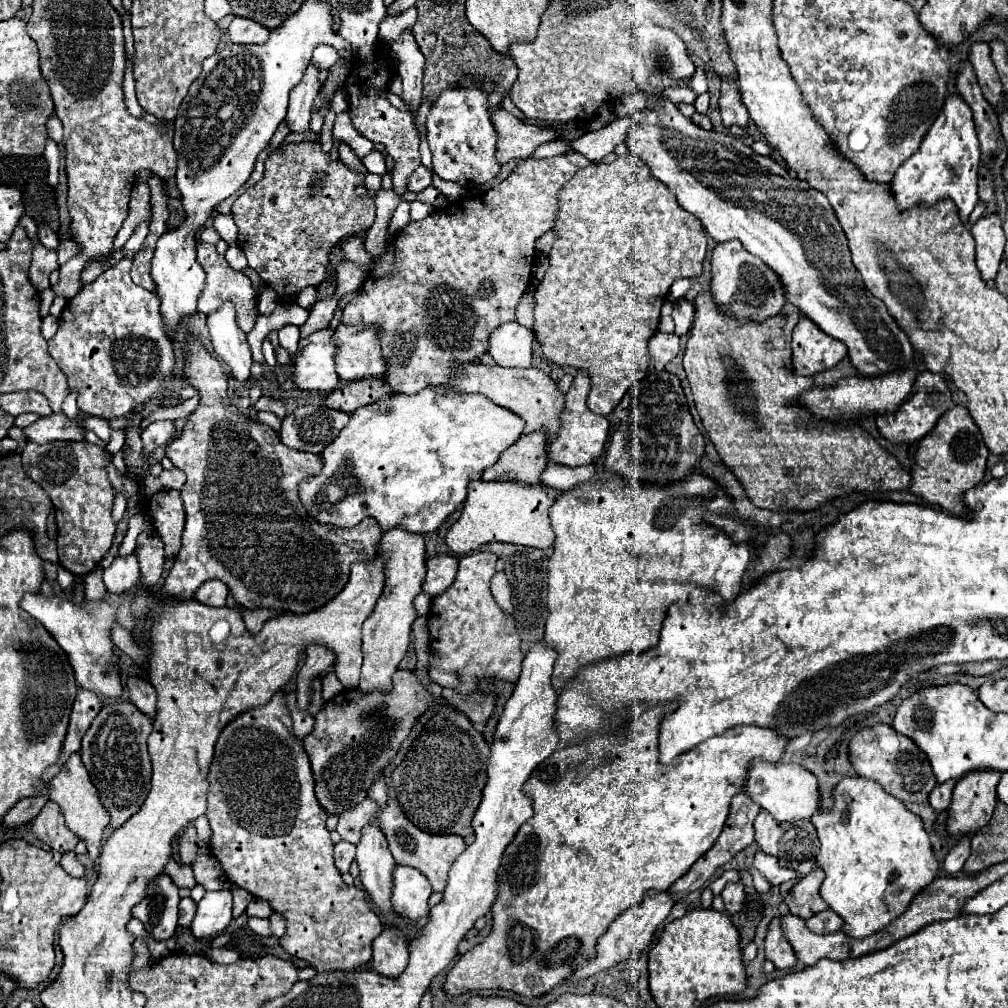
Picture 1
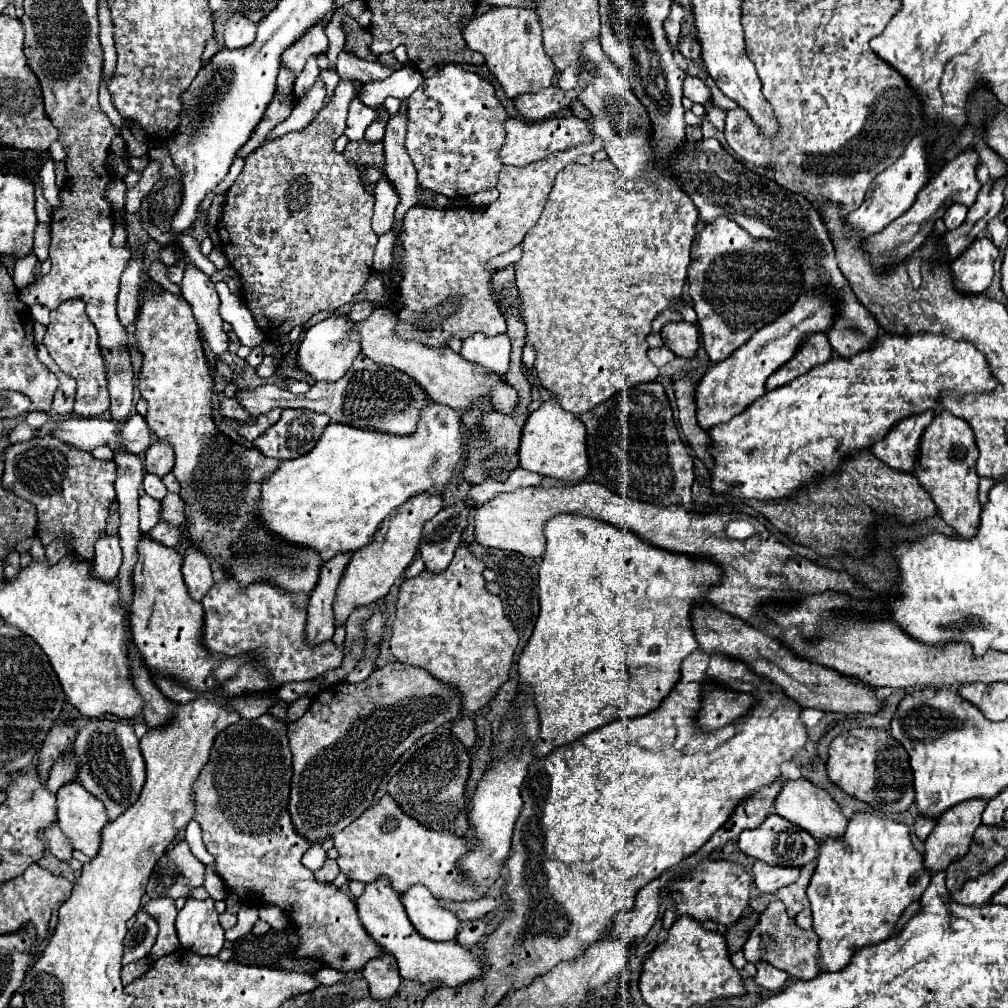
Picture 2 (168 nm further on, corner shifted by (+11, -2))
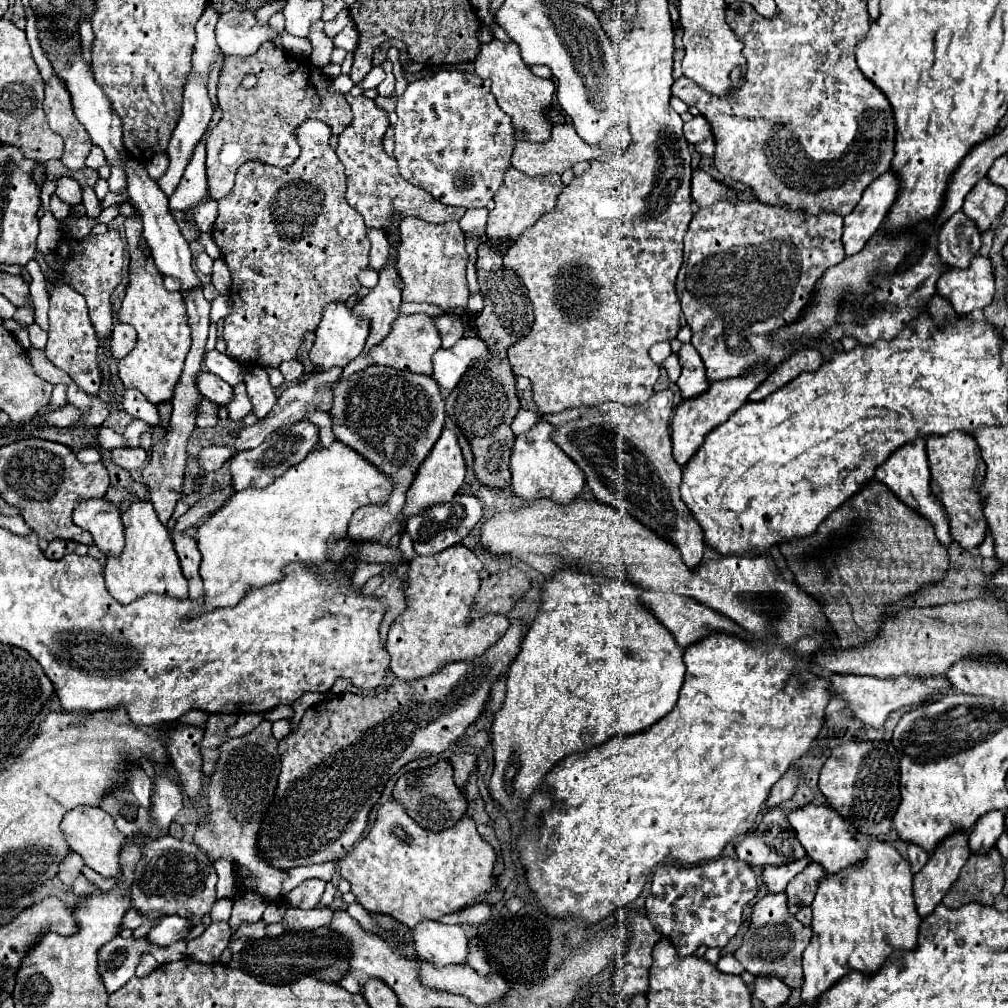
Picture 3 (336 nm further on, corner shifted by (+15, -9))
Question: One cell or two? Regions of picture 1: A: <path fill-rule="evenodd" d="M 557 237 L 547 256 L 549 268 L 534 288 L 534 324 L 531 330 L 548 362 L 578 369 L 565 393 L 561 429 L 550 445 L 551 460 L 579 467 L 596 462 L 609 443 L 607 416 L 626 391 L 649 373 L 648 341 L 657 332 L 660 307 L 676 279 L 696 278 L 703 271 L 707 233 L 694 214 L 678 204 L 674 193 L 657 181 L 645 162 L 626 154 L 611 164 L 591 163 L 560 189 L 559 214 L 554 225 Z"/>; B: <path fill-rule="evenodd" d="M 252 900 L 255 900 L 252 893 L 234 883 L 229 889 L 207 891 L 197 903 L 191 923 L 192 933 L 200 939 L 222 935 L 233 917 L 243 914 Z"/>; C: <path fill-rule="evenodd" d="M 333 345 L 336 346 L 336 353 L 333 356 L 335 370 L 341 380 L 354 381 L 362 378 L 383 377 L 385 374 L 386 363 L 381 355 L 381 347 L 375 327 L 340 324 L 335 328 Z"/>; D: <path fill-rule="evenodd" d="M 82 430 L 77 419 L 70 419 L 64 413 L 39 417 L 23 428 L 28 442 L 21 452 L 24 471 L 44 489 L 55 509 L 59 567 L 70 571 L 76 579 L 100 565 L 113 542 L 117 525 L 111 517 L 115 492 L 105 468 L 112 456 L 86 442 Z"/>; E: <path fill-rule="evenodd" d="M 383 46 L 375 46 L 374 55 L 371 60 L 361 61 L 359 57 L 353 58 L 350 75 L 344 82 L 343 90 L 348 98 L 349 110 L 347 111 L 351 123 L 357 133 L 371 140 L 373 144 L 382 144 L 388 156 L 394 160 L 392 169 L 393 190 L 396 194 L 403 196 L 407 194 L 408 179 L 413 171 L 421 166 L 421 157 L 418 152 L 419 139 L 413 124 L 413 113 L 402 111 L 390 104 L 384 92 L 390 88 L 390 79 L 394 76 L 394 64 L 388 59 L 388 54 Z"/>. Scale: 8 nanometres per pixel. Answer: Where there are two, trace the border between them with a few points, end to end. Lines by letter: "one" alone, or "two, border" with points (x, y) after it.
A: two, border (578, 369), (585, 369), (590, 378), (590, 389), (586, 400), (587, 407), (606, 417)
B: two, border (229, 889), (232, 897), (231, 911), (233, 916)
C: one
D: two, border (84, 440), (56, 439), (47, 443), (28, 441)
E: one

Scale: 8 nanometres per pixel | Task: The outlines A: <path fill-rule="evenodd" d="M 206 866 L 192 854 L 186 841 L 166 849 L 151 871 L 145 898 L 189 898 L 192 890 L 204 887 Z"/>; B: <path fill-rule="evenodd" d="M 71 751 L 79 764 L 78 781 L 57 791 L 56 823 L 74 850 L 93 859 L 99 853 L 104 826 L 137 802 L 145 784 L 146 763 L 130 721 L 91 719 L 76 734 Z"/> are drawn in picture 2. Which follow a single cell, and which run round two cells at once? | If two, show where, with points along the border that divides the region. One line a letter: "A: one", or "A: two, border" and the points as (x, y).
A: one
B: two, border (77, 782), (100, 801), (106, 810), (109, 821)

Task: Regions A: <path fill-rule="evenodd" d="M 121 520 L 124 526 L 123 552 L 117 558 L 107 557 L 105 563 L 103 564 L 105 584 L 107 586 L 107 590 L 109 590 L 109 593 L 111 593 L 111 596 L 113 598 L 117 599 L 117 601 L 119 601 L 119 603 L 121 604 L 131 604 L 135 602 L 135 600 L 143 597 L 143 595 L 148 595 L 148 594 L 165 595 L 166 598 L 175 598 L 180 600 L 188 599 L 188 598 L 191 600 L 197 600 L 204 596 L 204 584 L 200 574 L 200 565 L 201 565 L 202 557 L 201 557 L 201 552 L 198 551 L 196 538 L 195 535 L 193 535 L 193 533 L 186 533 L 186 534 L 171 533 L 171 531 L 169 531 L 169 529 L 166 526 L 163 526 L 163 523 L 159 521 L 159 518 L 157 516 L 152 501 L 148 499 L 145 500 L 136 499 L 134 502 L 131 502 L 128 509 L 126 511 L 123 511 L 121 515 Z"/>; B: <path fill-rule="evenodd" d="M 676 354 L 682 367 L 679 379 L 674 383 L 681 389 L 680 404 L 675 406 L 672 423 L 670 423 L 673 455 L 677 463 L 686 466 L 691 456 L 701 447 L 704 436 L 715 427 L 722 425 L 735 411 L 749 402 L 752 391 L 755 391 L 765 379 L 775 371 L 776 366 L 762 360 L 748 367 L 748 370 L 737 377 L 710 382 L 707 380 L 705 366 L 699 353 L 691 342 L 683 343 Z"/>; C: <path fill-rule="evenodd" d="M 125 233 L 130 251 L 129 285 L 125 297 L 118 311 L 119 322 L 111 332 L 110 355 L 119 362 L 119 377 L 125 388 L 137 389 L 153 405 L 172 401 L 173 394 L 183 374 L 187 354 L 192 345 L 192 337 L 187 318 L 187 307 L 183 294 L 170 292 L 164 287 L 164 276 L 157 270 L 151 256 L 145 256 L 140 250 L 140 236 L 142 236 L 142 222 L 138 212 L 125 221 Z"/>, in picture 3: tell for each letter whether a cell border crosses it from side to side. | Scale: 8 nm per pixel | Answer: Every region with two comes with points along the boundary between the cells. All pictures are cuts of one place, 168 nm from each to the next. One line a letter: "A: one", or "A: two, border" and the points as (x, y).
A: two, border (171, 533), (172, 545), (177, 555), (182, 575), (187, 583), (188, 597)
B: two, border (710, 382), (708, 387), (695, 397), (681, 400)
C: two, border (119, 322), (126, 322), (133, 327), (135, 342), (129, 352), (118, 360)

